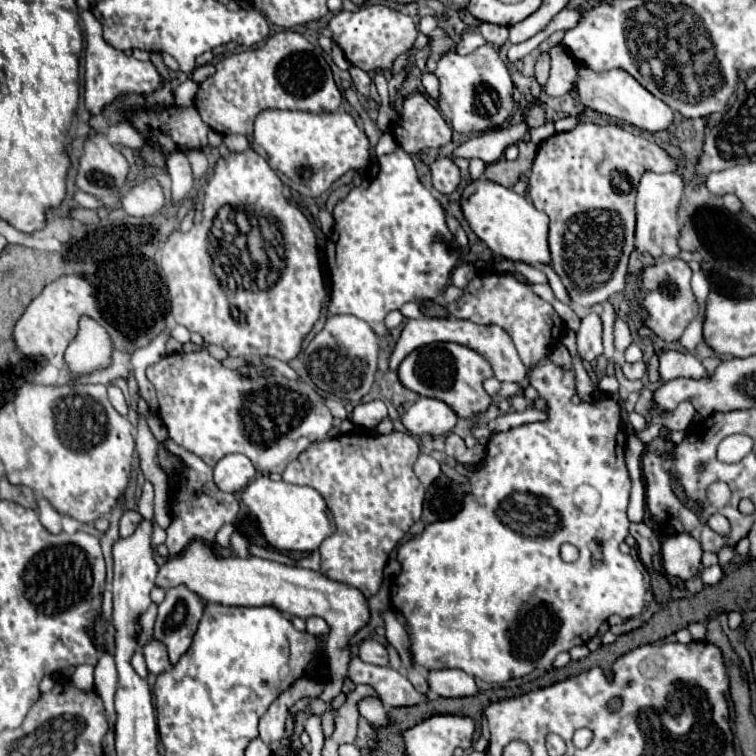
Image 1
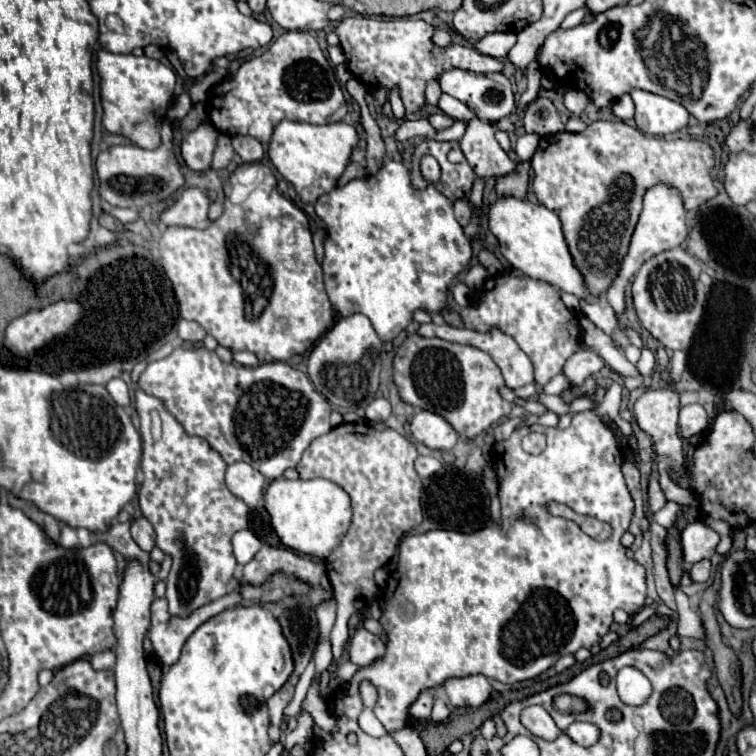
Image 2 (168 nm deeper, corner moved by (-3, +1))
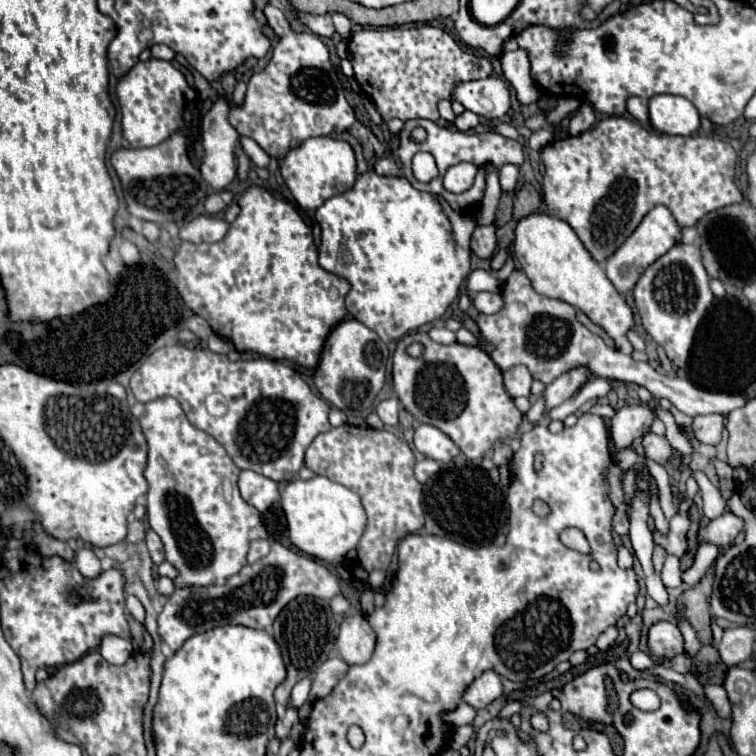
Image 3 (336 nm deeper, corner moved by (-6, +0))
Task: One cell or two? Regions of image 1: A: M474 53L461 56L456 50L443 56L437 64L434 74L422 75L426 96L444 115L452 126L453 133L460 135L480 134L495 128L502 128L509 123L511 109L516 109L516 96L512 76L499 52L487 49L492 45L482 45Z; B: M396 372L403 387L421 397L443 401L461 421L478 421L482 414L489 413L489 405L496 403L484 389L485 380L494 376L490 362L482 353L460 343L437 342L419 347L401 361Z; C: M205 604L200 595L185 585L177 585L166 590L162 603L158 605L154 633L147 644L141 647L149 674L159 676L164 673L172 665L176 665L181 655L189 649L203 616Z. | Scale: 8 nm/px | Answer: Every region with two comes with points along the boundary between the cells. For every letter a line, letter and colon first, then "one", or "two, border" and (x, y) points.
A: two, border (434, 73), (439, 83), (439, 97), (435, 103)
B: one
C: two, border (152, 636), (164, 644), (169, 661), (172, 664)

